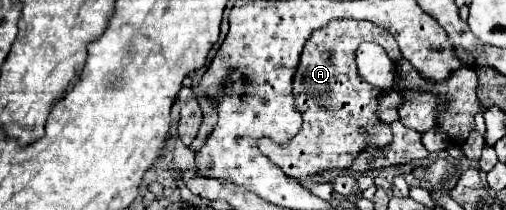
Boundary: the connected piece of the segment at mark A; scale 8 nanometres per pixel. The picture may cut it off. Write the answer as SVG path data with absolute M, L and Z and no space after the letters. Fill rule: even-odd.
M334 19L320 31L314 31L312 39L308 39L300 55L292 89L304 123L288 145L277 145L266 138L260 140L260 151L280 165L286 175L294 175L296 179L310 179L326 169L346 169L350 167L354 155L364 147L384 147L388 145L388 139L392 139L388 125L376 119L380 91L364 83L356 71L354 53L362 41L374 41L382 45L392 61L400 61L400 51L394 37L370 21ZM360 127L368 131L368 137L358 133Z

